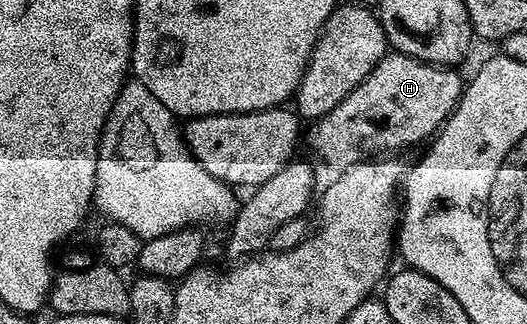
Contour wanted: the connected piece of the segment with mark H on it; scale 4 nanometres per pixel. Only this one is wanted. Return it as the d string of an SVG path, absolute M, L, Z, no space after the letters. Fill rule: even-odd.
M389 53L370 69L366 76L352 92L348 94L330 113L315 120L312 127L307 128L306 143L308 147L328 167L343 169L359 163L367 163L369 159L388 157L400 153L403 147L412 147L415 143L431 140L443 127L448 116L456 109L466 86L465 80L460 80L459 70L452 67L442 67L439 63L424 63L409 55Z

